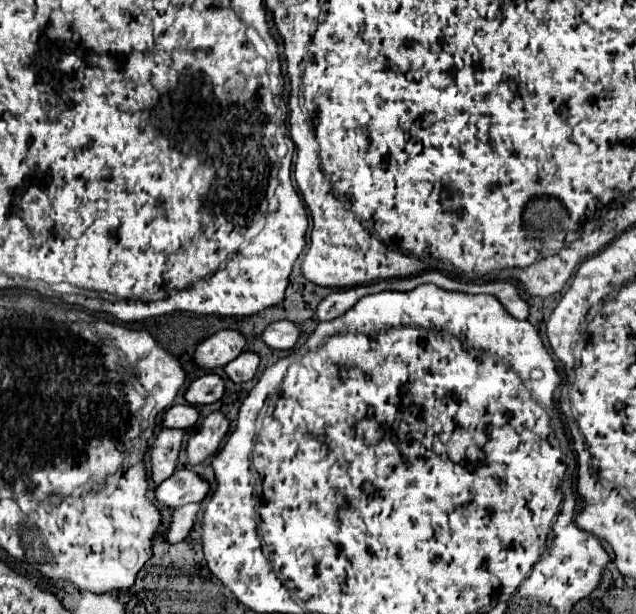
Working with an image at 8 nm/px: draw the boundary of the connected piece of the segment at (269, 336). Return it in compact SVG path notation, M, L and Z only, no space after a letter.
M276 321L268 325L268 329L262 333L262 339L272 349L292 349L300 335L302 335L300 323Z

